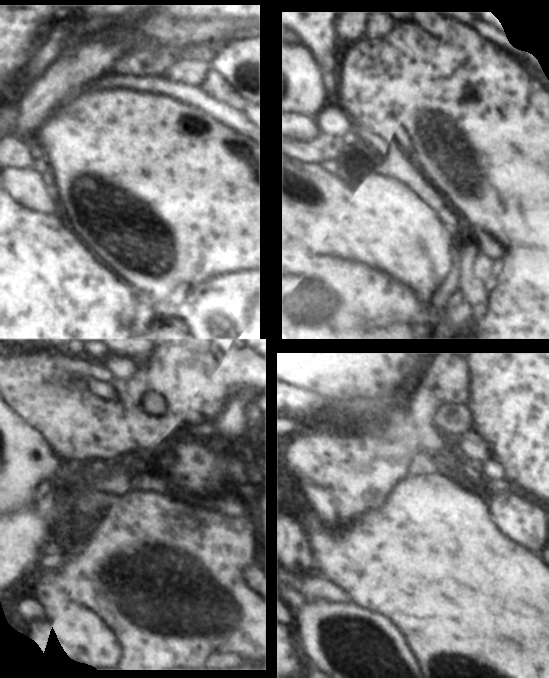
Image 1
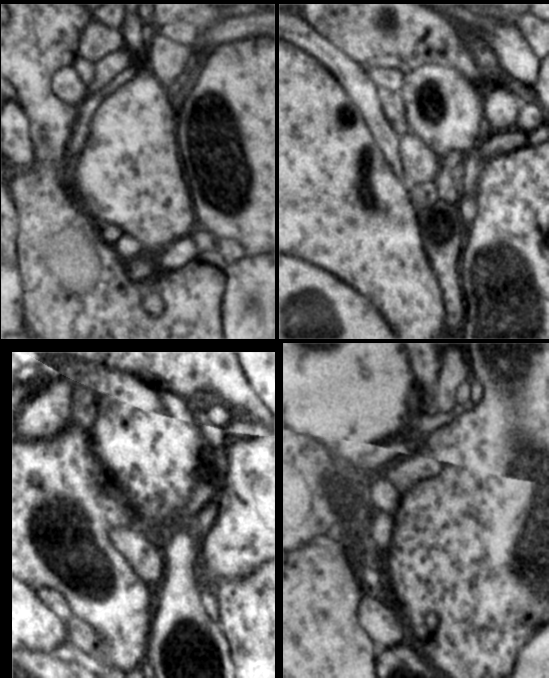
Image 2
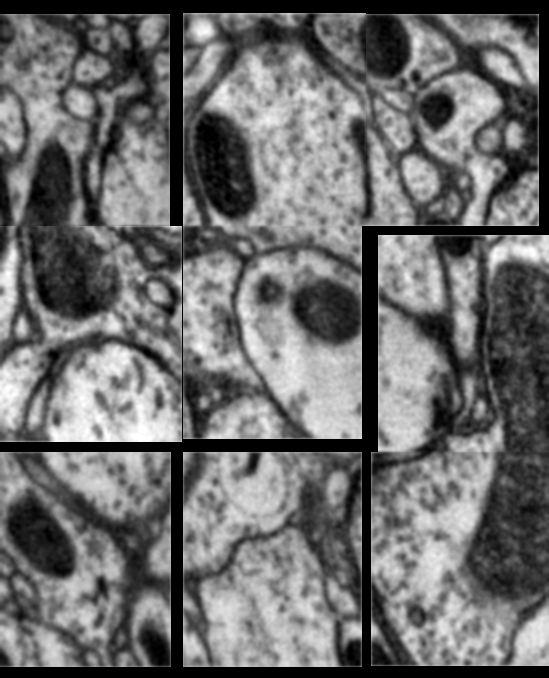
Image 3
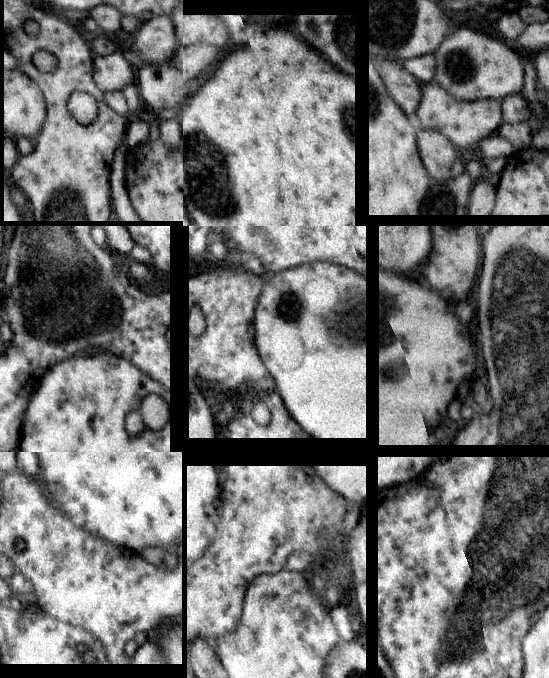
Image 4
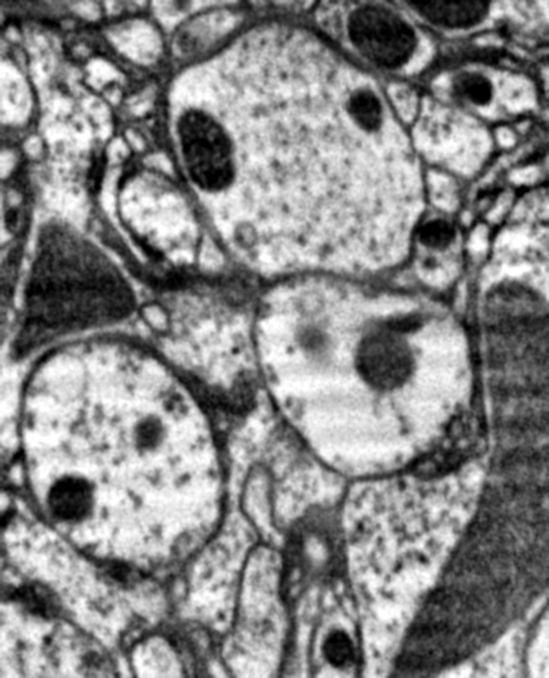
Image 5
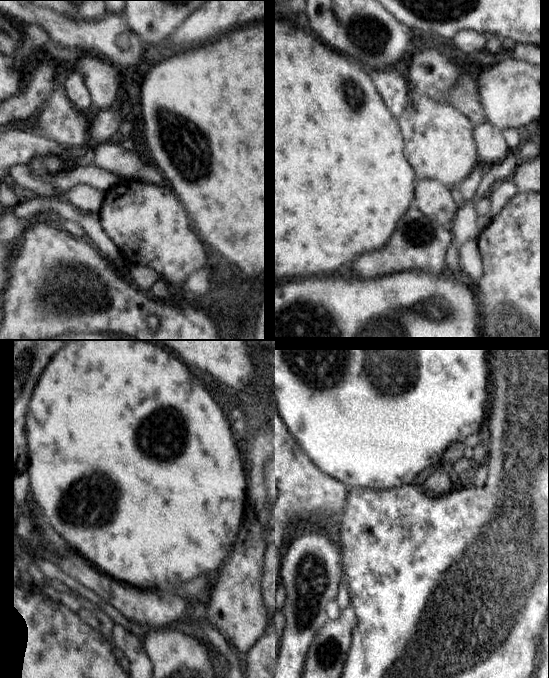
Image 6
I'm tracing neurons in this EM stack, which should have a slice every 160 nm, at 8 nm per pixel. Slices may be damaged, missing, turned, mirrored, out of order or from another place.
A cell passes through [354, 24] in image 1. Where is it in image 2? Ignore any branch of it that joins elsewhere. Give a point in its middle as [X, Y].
[501, 109]

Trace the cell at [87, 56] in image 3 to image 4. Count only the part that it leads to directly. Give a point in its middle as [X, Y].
[111, 74]

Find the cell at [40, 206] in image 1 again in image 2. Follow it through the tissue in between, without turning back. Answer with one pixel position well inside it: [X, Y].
[168, 59]

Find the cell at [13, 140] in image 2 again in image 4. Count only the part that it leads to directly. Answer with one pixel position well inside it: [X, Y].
[18, 104]

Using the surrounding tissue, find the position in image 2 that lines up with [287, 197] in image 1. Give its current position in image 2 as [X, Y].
[367, 210]

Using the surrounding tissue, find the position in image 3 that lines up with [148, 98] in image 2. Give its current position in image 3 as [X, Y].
[148, 112]

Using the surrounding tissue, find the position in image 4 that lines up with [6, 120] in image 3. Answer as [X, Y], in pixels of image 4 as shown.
[27, 113]

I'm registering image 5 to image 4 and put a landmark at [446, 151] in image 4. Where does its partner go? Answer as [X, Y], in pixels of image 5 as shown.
[448, 173]

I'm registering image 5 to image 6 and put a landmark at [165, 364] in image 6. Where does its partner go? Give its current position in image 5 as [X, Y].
[152, 363]

